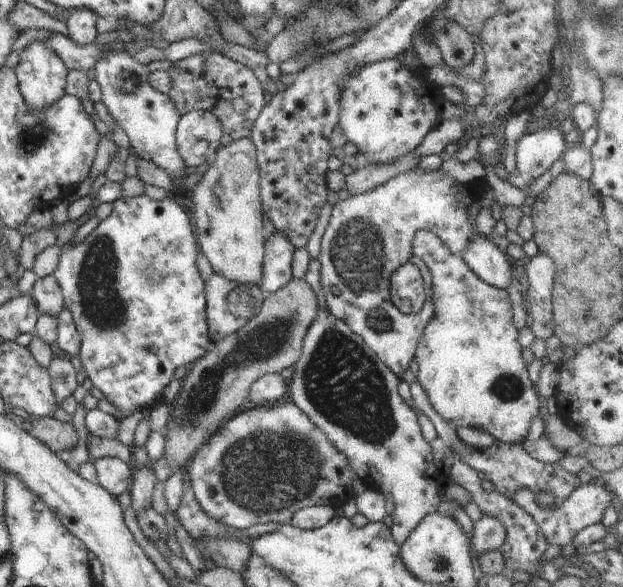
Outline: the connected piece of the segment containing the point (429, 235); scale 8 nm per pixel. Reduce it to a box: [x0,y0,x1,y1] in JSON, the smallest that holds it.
[411,230,544,444]

